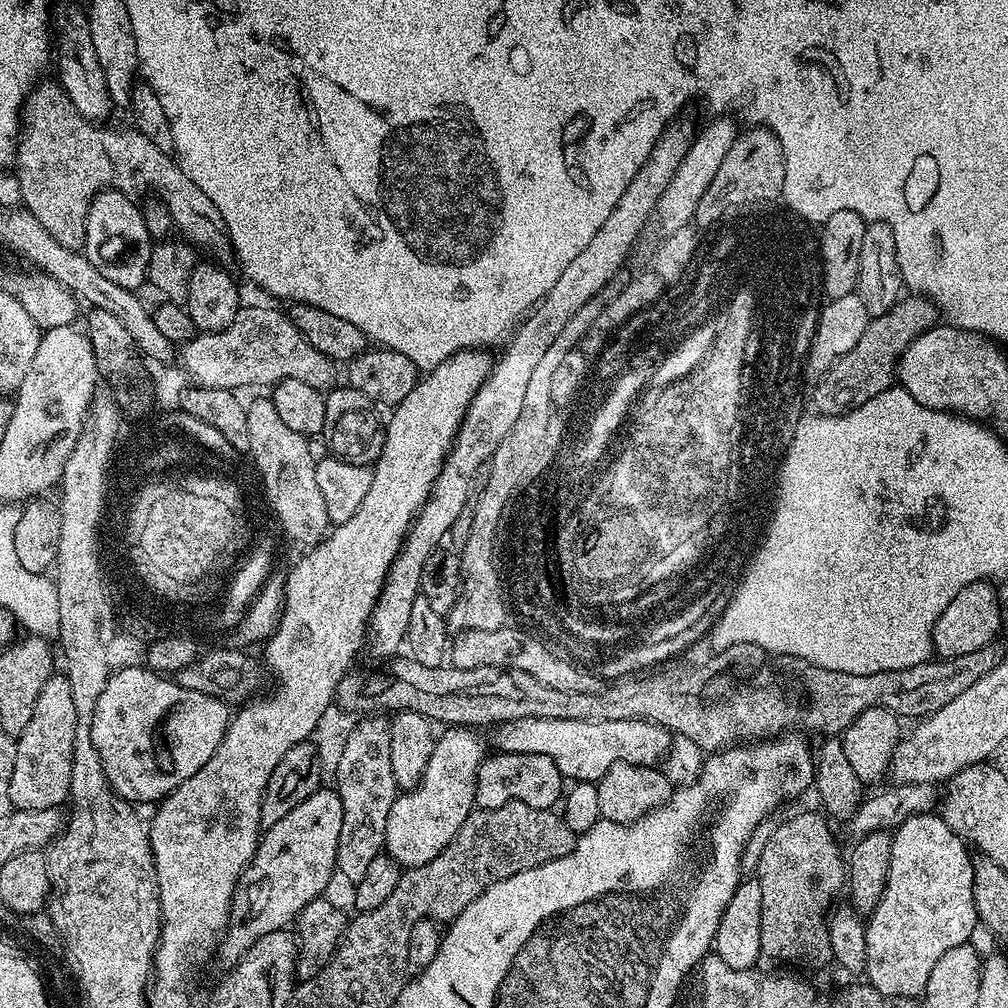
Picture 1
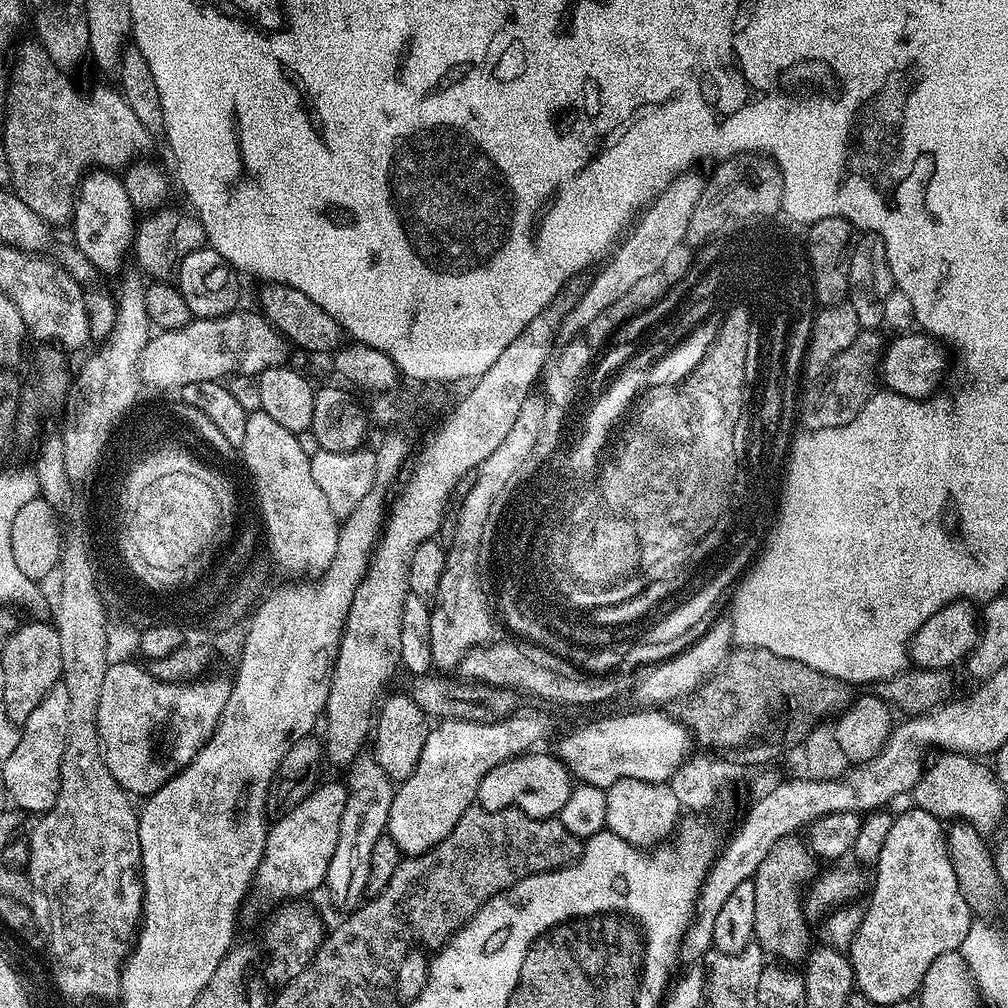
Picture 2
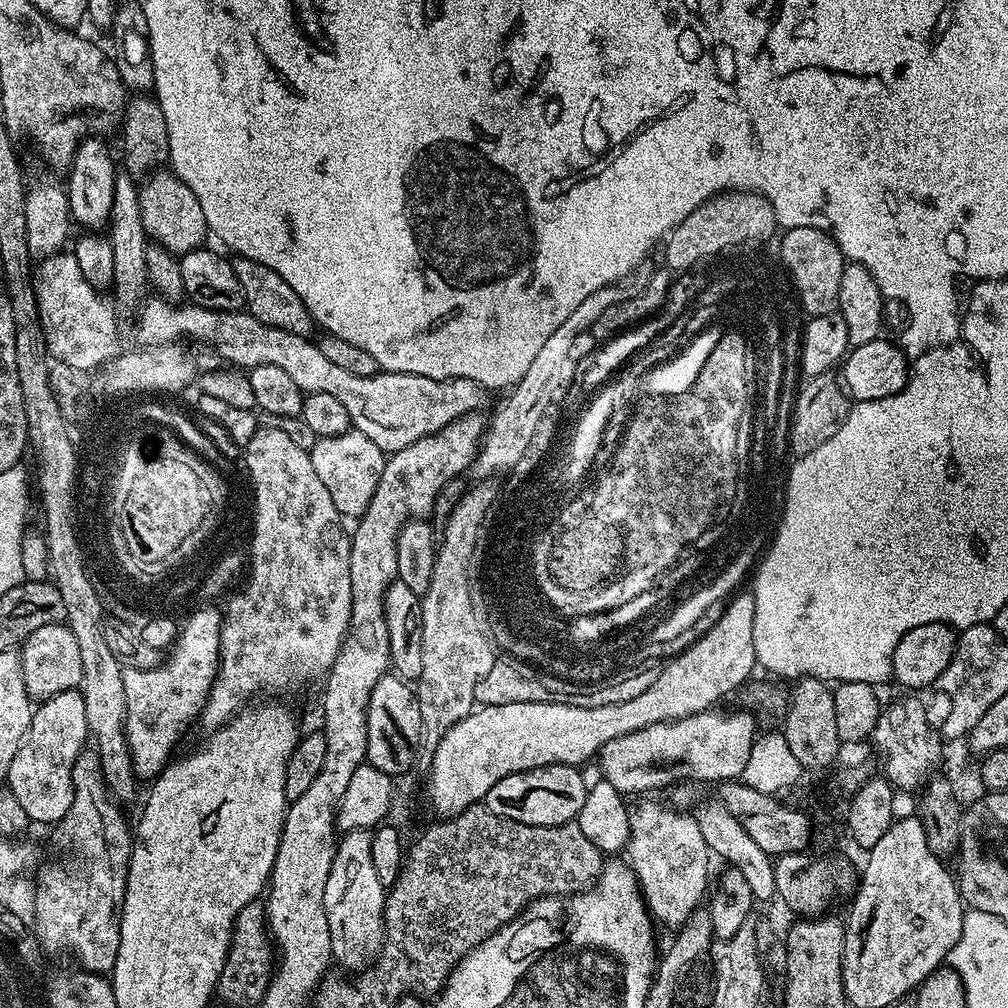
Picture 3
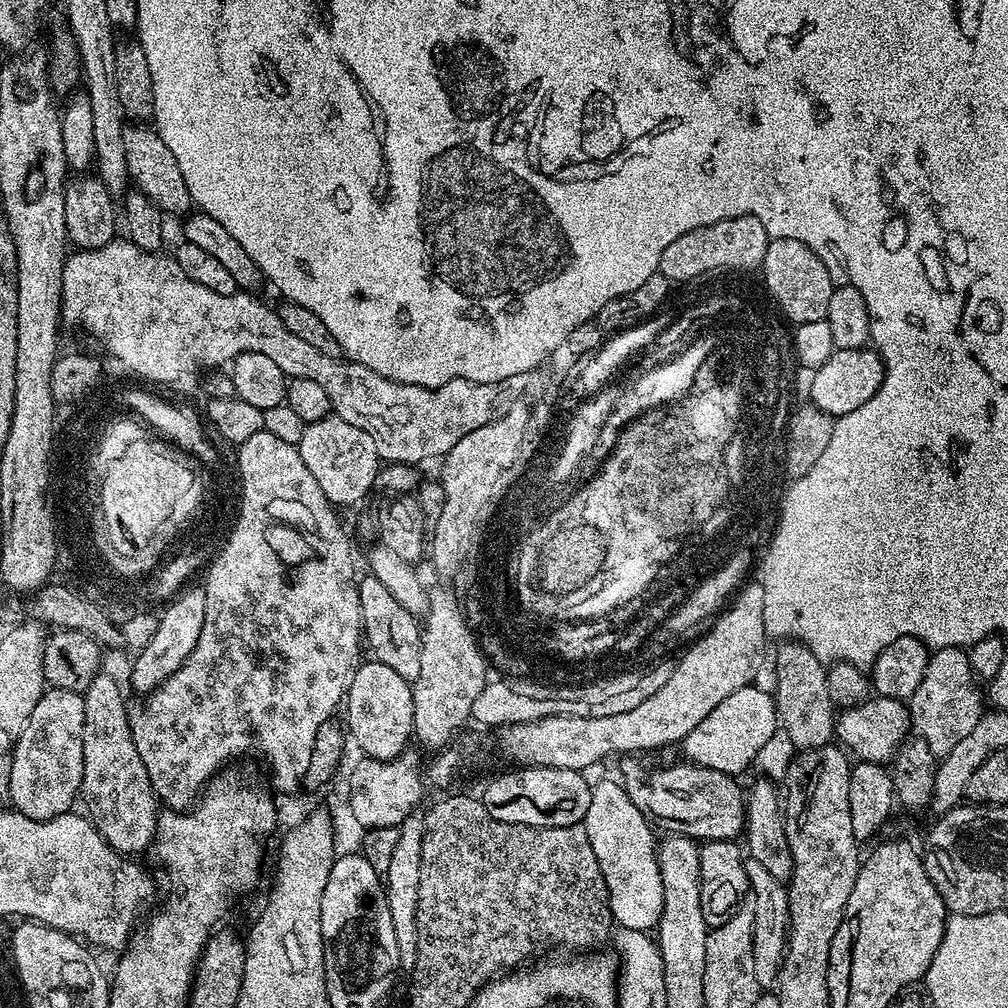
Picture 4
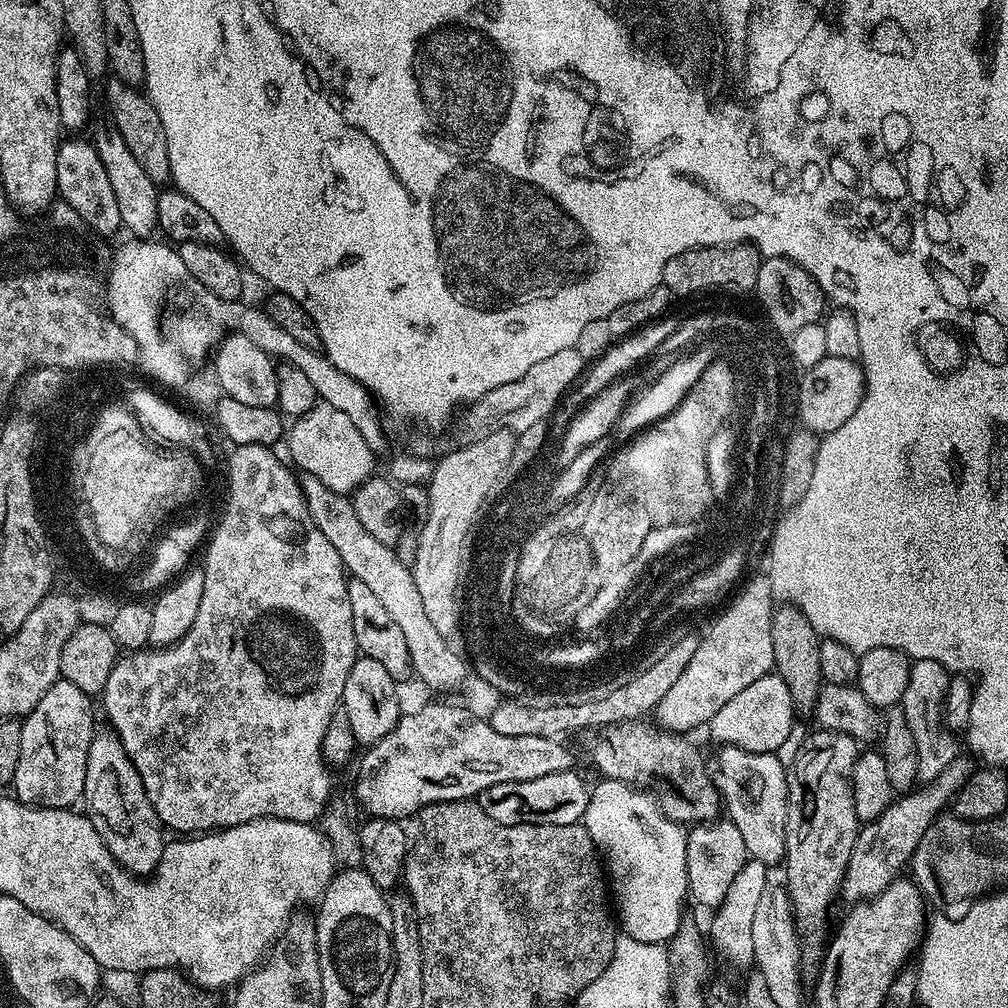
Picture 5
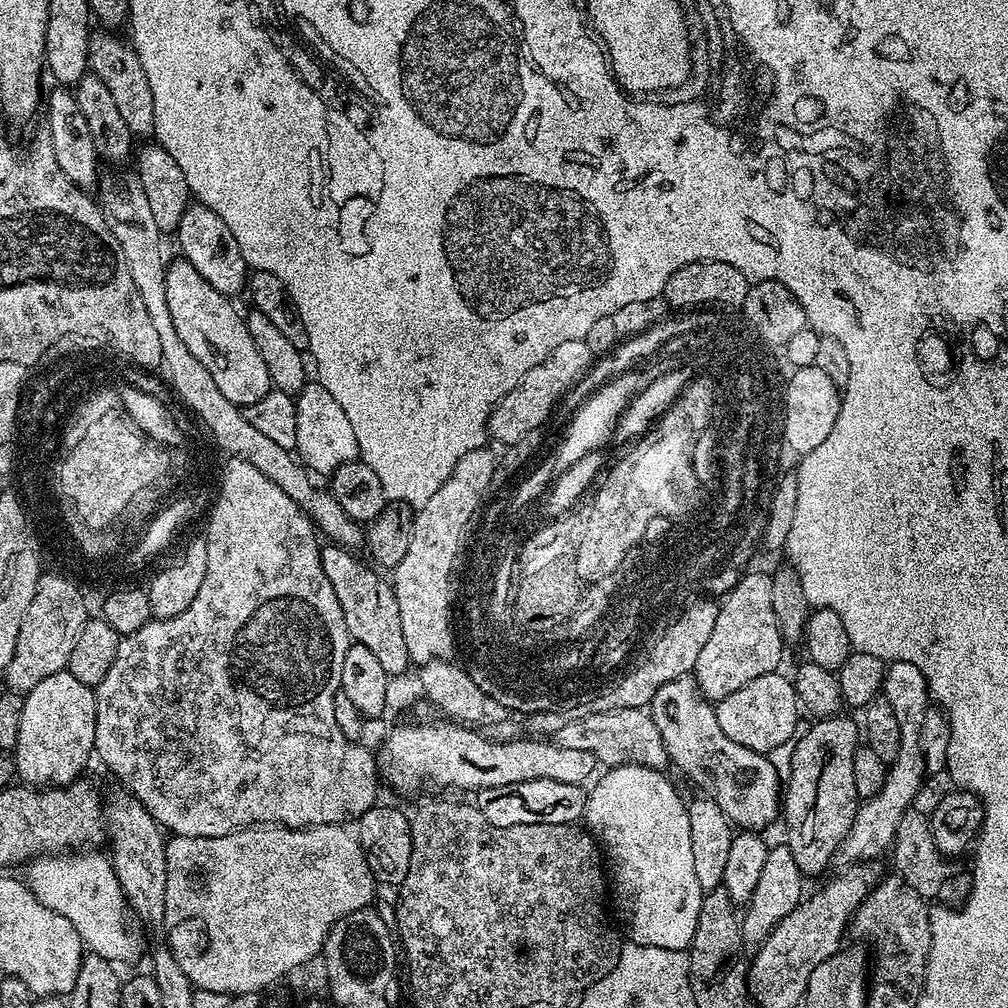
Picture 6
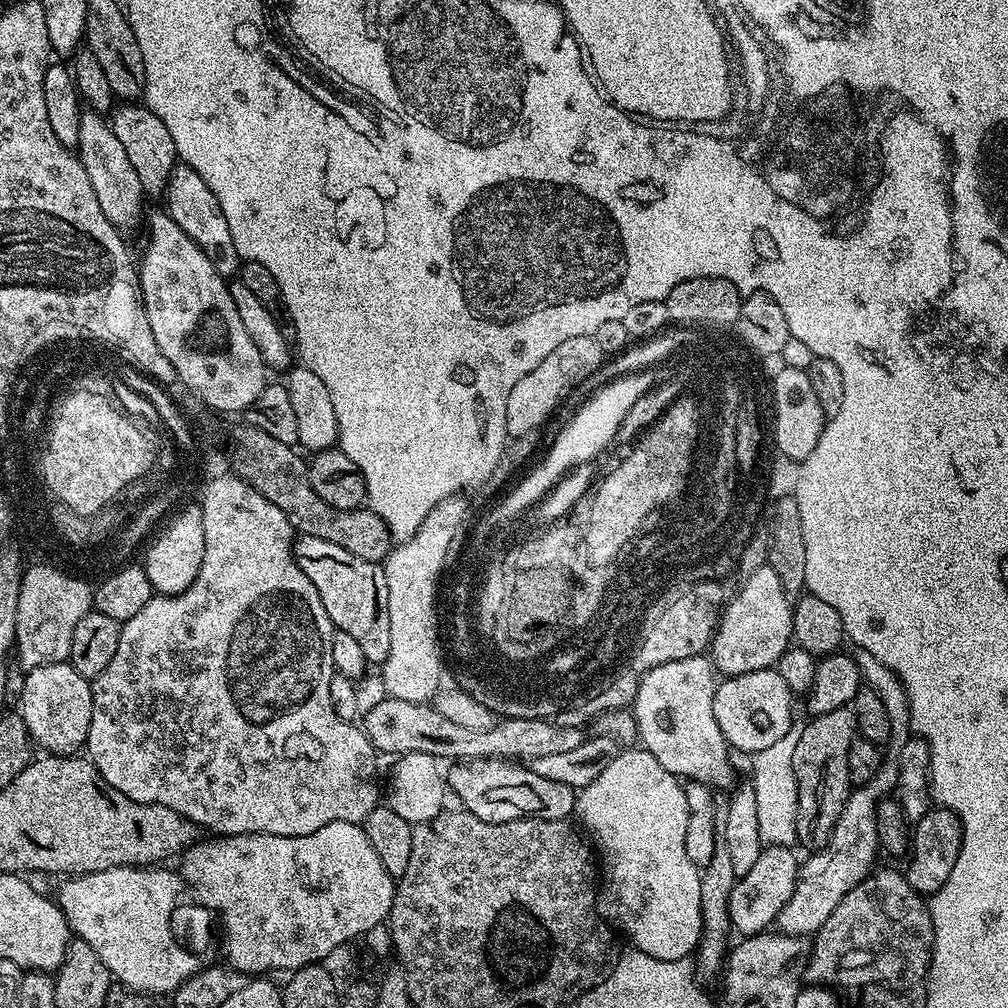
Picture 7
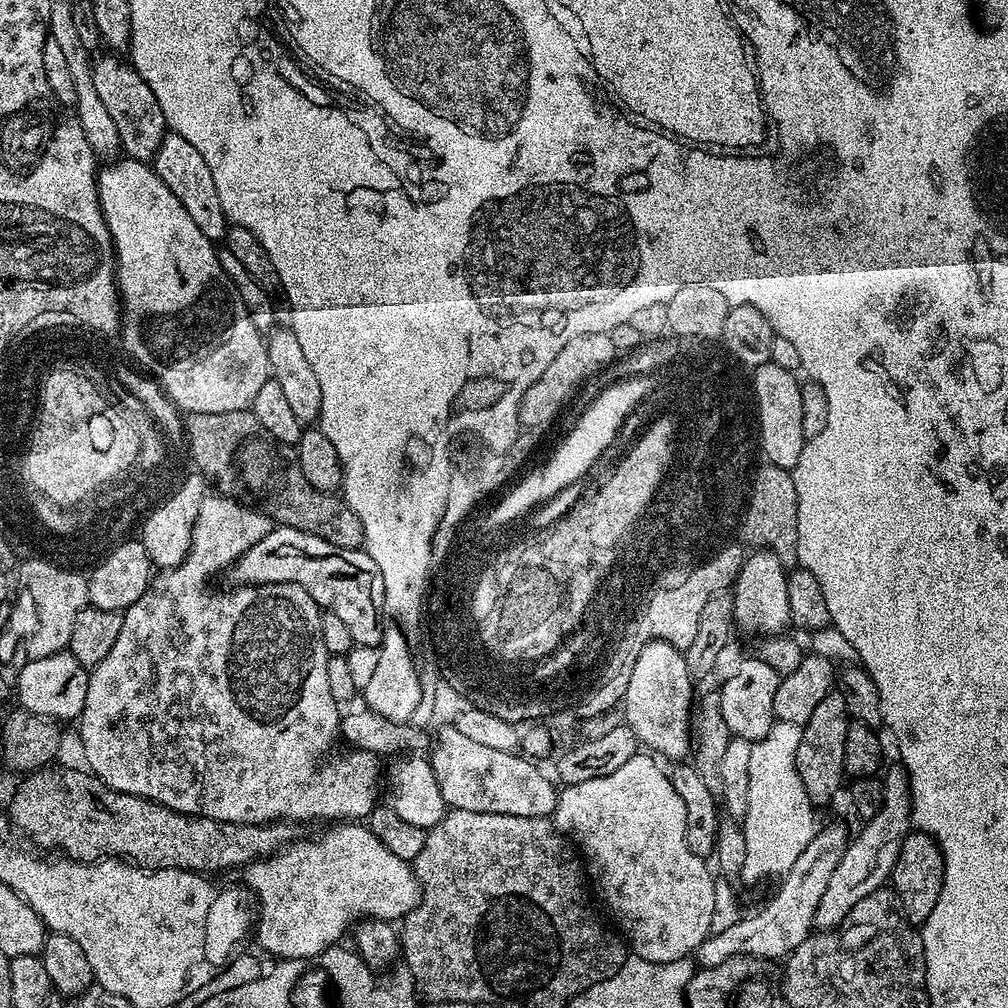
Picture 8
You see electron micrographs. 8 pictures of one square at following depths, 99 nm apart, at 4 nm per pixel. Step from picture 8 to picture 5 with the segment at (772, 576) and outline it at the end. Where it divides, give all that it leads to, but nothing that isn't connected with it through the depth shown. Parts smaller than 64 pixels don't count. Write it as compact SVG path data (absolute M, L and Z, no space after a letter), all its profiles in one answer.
M760 574L743 588L727 601L718 619L704 633L703 642L698 650L694 650L694 658L690 658L686 670L682 670L666 698L658 700L655 719L659 727L688 734L691 728L711 725L714 714L718 714L730 698L773 671L774 645L770 638L774 607L772 585L767 575Z

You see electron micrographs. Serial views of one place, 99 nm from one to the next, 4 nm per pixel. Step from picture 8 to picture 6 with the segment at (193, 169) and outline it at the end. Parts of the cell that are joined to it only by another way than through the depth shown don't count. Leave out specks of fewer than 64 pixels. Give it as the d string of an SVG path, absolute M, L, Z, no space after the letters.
M199 202L189 203L180 219L180 226L174 233L174 239L180 243L179 255L188 260L190 266L194 266L194 270L198 270L198 274L202 274L202 278L206 278L206 282L210 282L210 286L214 286L214 290L218 290L218 294L236 298L240 291L243 293L247 289L250 269L246 258L242 258L242 250L238 250L238 242L234 242L234 234L230 234L226 222L222 222L222 218L218 218L218 214L214 214L214 210L210 210L205 204Z

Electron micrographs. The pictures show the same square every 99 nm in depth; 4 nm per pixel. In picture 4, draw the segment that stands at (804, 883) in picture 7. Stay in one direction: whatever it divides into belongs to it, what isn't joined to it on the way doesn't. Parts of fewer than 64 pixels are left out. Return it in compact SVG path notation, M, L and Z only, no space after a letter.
M938 648L929 655L926 674L922 674L922 683L914 690L910 701L910 715L915 731L920 731L917 732L919 739L930 746L937 758L950 754L950 750L978 726L986 711L981 689L980 692L978 689L972 676L969 653L964 648Z

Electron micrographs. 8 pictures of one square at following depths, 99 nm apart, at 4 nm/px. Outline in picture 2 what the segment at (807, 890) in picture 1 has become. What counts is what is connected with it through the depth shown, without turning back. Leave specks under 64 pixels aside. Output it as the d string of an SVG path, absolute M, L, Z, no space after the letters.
M785 838L783 840L778 841L775 846L772 847L770 850L770 854L766 857L766 859L762 862L762 866L758 866L758 870L756 871L756 875L754 877L756 882L756 889L754 890L754 930L756 931L754 940L755 943L759 944L761 948L764 949L765 953L769 957L775 958L777 961L780 962L792 962L788 960L797 960L797 962L803 961L805 957L807 957L810 949L813 947L814 941L814 932L813 929L810 927L807 919L806 919L806 908L805 905L802 903L802 898L800 902L800 887L803 886L804 882L811 878L812 874L816 870L817 861L814 859L811 852L808 851L808 847L805 843L800 841L796 841L796 838Z

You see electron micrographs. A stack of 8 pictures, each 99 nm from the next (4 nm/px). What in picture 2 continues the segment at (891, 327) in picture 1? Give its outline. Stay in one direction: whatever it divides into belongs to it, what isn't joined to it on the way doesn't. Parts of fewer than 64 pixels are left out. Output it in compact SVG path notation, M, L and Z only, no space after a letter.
M862 330L854 342L850 342L850 346L846 346L846 350L842 350L842 354L838 354L838 358L824 368L822 375L809 383L812 385L798 400L798 424L801 424L801 429L817 432L846 426L859 414L865 402L874 395L872 383L875 385L878 380L878 363L882 355L880 334L876 330Z

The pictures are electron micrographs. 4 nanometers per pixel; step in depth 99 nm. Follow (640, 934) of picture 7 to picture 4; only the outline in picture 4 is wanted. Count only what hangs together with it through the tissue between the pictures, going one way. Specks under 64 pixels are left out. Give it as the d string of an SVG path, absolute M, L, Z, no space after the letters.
M612 780L595 781L590 798L590 806L582 821L586 830L586 838L590 838L590 846L594 849L594 858L598 858L598 866L602 870L602 878L608 887L608 909L612 911L612 919L620 928L629 928L639 932L655 929L660 923L664 887L660 863L656 861L658 836L652 833L653 825L649 817L629 798L623 783Z

